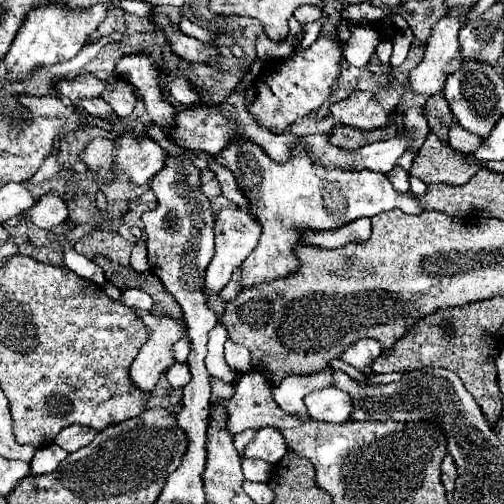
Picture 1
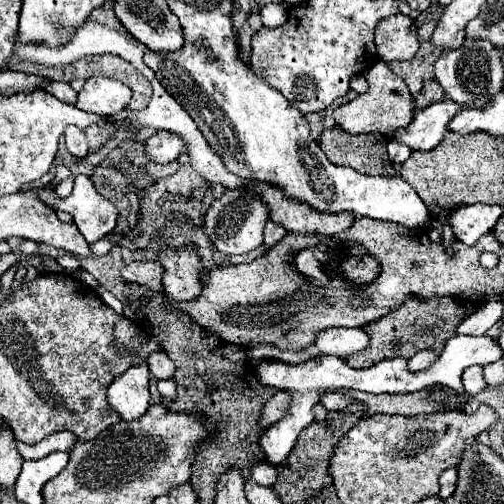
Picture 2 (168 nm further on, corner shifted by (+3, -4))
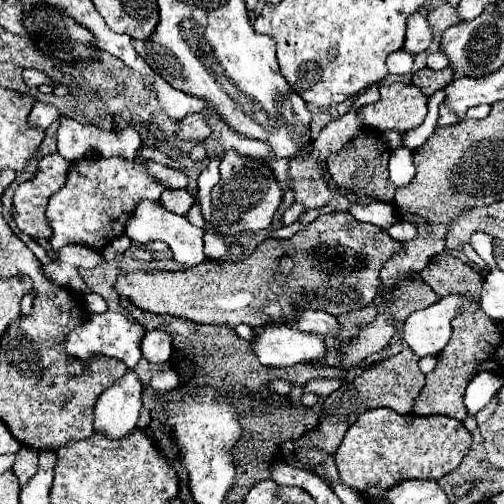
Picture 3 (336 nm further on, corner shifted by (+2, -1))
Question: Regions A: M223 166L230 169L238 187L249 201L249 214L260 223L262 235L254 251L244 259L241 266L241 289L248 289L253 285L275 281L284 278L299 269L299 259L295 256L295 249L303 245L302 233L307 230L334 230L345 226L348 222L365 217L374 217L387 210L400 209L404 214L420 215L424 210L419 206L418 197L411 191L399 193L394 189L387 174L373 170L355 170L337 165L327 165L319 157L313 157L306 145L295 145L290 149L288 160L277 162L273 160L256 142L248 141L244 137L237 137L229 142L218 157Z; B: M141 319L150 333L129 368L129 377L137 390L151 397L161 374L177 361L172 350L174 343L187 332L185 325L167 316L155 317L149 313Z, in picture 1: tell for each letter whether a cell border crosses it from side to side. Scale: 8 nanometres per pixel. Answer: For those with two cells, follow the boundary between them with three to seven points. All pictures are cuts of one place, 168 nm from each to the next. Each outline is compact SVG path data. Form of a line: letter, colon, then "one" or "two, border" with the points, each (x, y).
A: one
B: one

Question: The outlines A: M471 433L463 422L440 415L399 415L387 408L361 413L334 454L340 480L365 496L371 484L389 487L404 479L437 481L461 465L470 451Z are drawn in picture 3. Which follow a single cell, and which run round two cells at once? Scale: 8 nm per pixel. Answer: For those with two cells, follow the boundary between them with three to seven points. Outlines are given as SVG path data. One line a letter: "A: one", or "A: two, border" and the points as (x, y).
A: one

